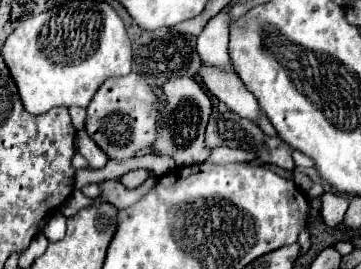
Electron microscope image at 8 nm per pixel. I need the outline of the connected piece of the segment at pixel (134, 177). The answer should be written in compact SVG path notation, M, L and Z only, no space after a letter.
M132 170L132 172L122 174L122 182L128 188L138 188L148 176L150 176L150 170Z

